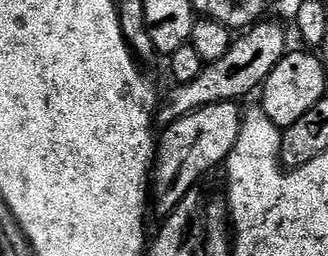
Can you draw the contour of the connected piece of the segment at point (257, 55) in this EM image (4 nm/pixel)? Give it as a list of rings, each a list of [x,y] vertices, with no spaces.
[[[261,20],[251,26],[243,35],[237,36],[232,42],[230,51],[226,51],[226,55],[222,55],[222,59],[205,64],[201,74],[193,82],[177,84],[174,88],[176,90],[169,95],[168,102],[165,105],[163,102],[159,106],[159,124],[167,127],[179,117],[184,117],[196,109],[213,105],[219,101],[239,102],[240,97],[246,96],[247,93],[254,92],[253,94],[255,94],[263,86],[270,71],[274,71],[274,67],[278,67],[278,63],[284,58],[284,54],[289,48],[288,41],[284,38],[283,27],[268,20]]]

